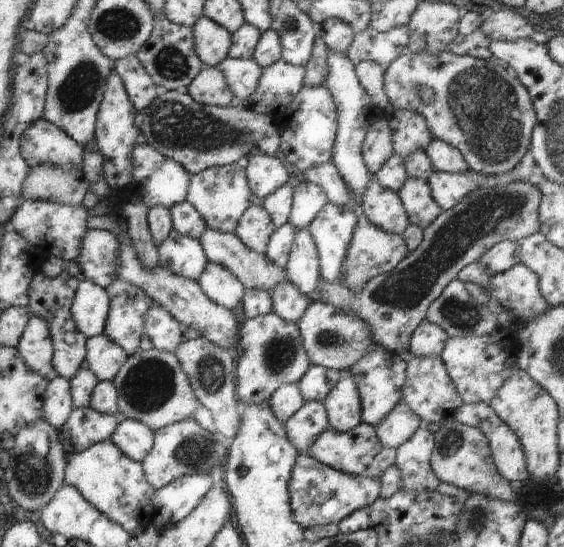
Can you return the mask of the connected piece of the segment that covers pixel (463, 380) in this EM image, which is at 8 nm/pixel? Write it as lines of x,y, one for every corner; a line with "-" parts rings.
501,326
483,336
448,338
440,359
464,403
488,403
518,367
518,340

